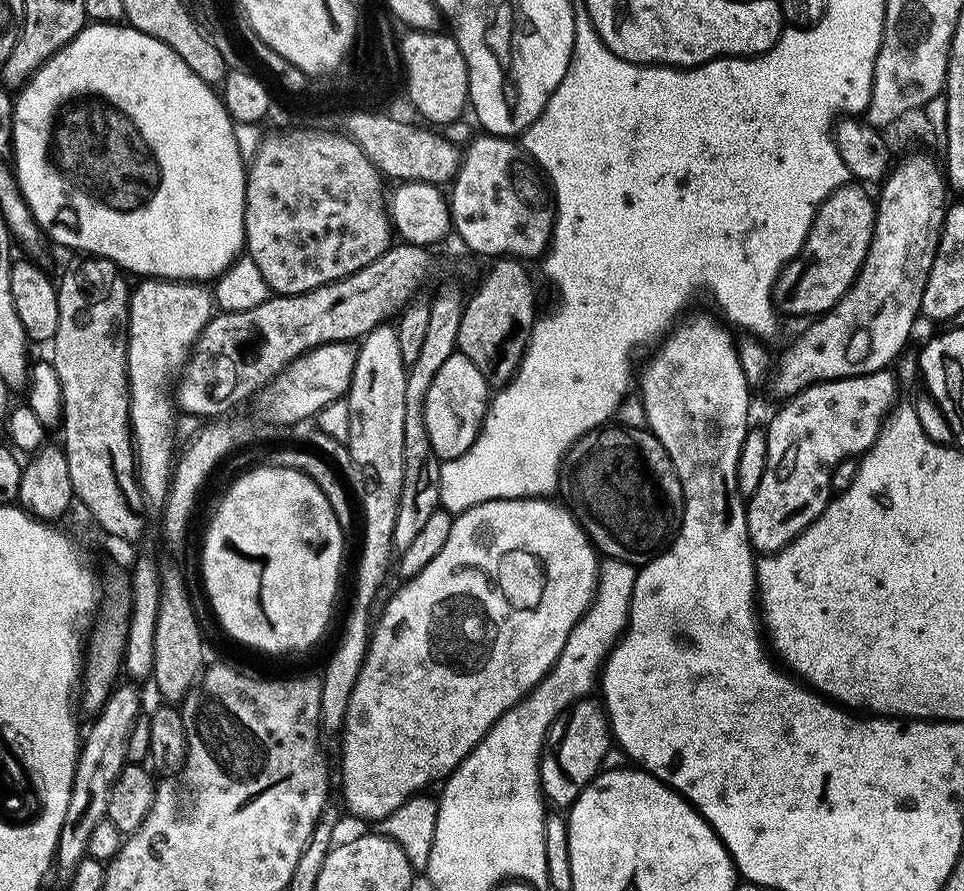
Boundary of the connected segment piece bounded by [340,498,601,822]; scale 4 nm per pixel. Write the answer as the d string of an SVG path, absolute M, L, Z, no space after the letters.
M552 498L491 500L459 513L450 526L450 538L446 538L446 546L442 546L437 556L416 576L405 579L404 585L389 598L384 613L381 616L379 613L368 641L368 653L358 674L358 682L350 694L342 729L344 753L340 760L344 765L340 772L344 775L343 807L348 807L358 819L379 822L413 796L423 793L426 789L424 787L431 780L440 782L447 778L470 755L473 748L480 745L480 739L490 731L492 725L540 683L542 677L554 666L558 654L562 654L570 630L574 630L574 626L584 617L584 611L592 605L596 581L600 579L601 561L596 560L597 549L572 511L563 503L555 504L554 501Z

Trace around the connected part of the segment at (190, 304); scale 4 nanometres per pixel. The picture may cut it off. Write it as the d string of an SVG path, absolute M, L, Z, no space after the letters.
M144 278L140 285L131 289L128 297L128 318L126 321L126 339L128 342L128 390L130 403L128 417L132 420L132 443L136 445L136 477L140 480L140 489L145 505L163 505L172 482L174 452L172 454L172 428L168 423L174 412L174 396L164 389L164 379L175 368L183 369L187 365L190 349L208 321L214 315L214 292L207 283L194 280L162 280Z

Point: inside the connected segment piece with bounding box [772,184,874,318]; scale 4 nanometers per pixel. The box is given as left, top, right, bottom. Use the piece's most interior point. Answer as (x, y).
(835, 246)

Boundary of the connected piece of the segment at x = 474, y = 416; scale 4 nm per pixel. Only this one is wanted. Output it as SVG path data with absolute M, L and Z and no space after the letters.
M458 350L453 356L446 358L442 370L434 374L434 382L430 382L430 390L424 399L424 417L426 430L430 434L430 446L434 446L441 461L453 460L470 450L480 432L480 425L484 423L489 403L490 385L478 366L474 366L474 362L470 362L470 358L466 358Z

